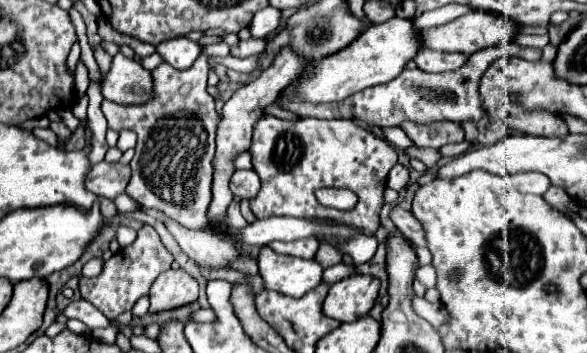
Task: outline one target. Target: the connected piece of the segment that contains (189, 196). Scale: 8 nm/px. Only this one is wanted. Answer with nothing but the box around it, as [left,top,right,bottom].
[102,56,220,230]

